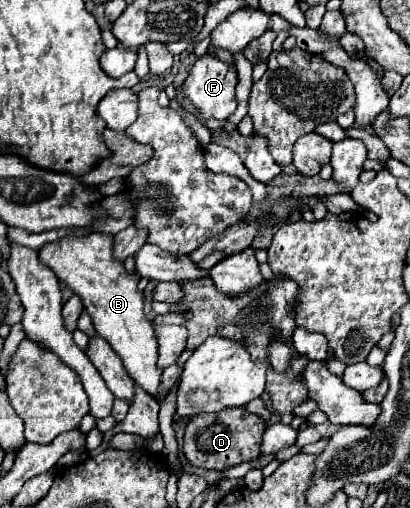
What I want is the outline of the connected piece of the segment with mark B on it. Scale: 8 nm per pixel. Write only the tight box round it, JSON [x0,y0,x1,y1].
[40,234,162,396]

